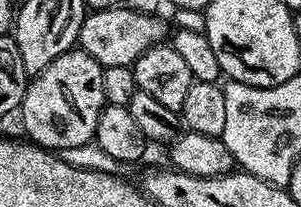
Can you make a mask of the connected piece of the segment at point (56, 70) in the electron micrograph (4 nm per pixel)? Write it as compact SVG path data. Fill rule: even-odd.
M74 49L55 57L49 65L37 75L32 76L26 86L25 96L21 98L19 116L25 126L24 134L37 146L46 148L54 153L66 153L72 147L81 147L92 140L97 134L97 118L102 107L106 106L102 66L85 51Z

